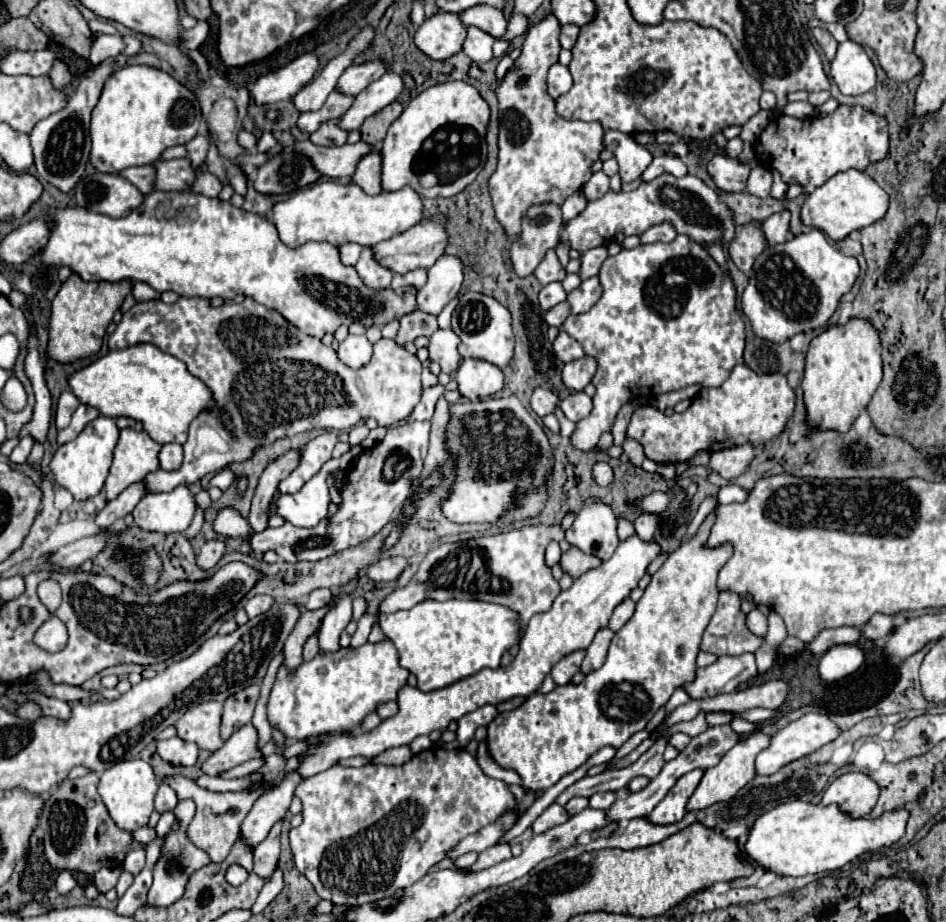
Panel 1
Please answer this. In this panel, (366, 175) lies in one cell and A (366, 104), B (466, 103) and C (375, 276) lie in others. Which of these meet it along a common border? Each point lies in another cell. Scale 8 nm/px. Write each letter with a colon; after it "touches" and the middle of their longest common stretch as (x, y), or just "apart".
A: apart
B: touches (381, 171)
C: apart

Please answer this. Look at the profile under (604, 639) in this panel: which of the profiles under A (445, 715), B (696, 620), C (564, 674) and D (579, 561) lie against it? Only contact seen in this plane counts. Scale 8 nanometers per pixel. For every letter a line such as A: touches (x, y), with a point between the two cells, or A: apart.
A: touches (594, 636)
B: touches (606, 655)
C: touches (582, 659)
D: apart

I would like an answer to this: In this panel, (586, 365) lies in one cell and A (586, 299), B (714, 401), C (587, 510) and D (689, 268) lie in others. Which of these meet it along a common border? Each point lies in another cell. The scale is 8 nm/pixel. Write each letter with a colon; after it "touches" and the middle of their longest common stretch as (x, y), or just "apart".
A: apart
B: apart
C: apart
D: touches (596, 366)

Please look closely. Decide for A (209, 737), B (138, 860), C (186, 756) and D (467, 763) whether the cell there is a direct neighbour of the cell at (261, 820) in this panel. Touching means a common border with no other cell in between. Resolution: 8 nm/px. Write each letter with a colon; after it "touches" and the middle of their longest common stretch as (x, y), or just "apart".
A: apart
B: apart
C: apart
D: touches (298, 785)

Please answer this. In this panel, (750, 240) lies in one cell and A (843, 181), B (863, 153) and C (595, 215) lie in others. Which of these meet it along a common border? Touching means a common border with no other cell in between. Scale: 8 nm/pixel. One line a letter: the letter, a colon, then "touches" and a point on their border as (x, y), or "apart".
A: apart
B: apart
C: touches (734, 235)

